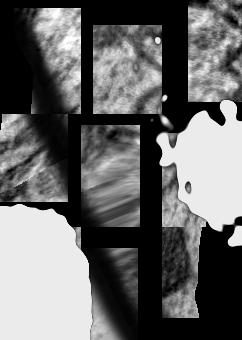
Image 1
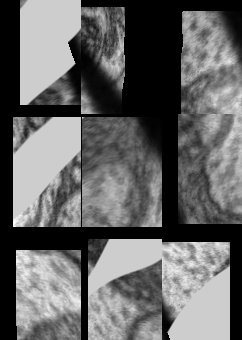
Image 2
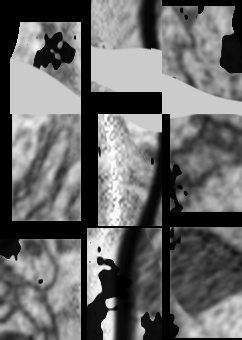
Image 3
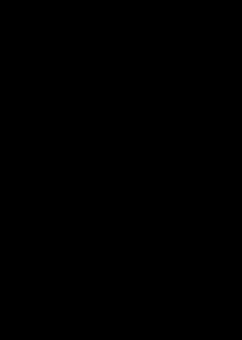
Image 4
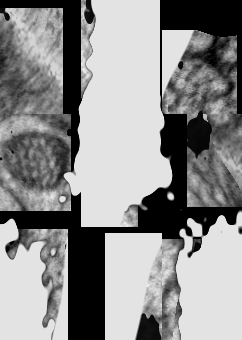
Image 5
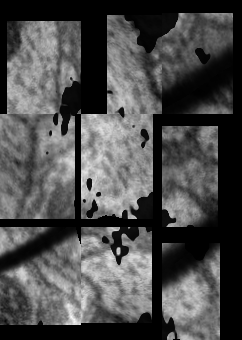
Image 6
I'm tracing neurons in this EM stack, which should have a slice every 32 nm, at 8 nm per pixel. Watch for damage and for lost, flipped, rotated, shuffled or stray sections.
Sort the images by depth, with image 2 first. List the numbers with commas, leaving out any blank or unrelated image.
2, 6, 1, 3, 5

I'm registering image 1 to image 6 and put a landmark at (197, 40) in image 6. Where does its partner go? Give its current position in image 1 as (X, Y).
(95, 133)

